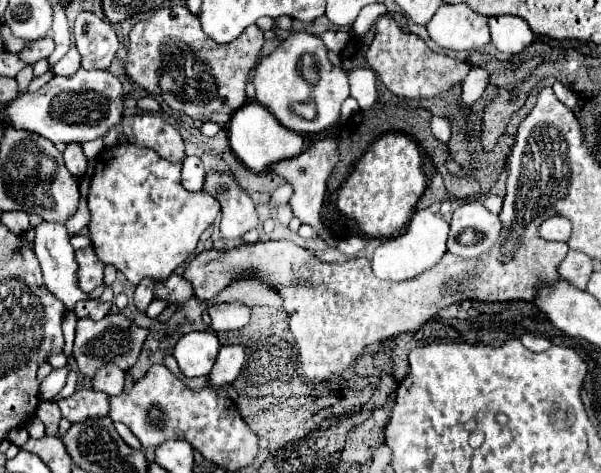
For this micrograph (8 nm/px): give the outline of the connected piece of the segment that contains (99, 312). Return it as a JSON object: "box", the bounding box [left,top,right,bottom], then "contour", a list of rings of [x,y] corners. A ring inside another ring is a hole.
{"box":[73,301,111,321],"contour":[[[81,301],[73,309],[77,319],[85,319],[87,317],[87,319],[93,319],[93,321],[103,319],[109,311],[111,311],[111,303],[103,303],[103,301]]]}

